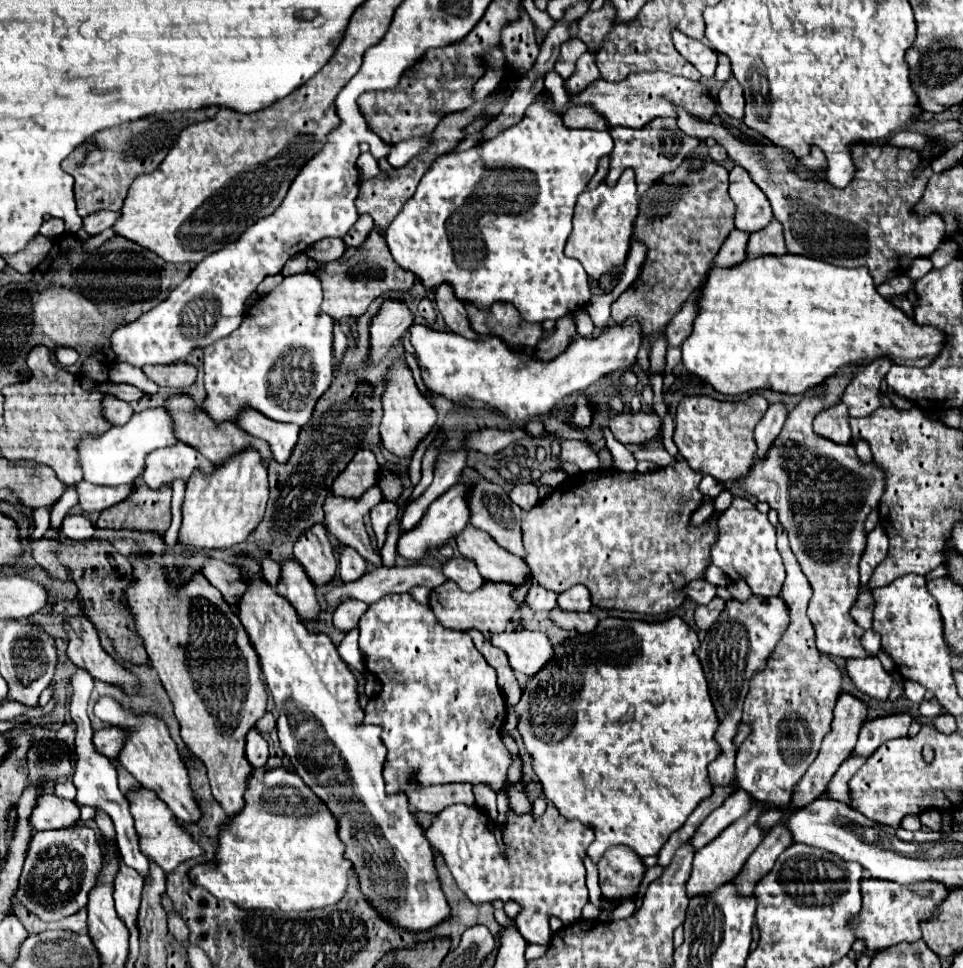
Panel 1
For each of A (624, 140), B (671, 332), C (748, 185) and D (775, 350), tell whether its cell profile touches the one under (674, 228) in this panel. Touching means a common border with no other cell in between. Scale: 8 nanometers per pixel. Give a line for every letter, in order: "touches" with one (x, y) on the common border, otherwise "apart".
A: touches (663, 175)
B: touches (677, 313)
C: touches (731, 198)
D: touches (705, 277)

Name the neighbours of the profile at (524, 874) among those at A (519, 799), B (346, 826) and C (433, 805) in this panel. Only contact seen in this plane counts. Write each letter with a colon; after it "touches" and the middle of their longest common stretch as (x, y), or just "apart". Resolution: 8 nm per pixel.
A: touches (517, 813)
B: touches (428, 840)
C: touches (455, 803)

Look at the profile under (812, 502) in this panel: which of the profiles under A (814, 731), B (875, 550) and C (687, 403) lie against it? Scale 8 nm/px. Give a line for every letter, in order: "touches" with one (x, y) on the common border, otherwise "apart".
A: touches (809, 586)
B: touches (860, 560)
C: touches (747, 471)

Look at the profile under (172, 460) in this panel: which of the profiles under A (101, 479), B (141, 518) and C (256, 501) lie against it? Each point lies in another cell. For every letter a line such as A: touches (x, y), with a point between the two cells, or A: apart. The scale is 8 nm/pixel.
A: touches (153, 451)
B: touches (152, 487)
C: touches (201, 470)

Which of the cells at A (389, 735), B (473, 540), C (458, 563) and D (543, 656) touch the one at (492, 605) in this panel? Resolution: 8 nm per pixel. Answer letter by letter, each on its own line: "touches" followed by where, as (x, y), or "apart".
A: touches (441, 623)
B: touches (501, 581)
C: touches (463, 589)
D: touches (499, 631)

